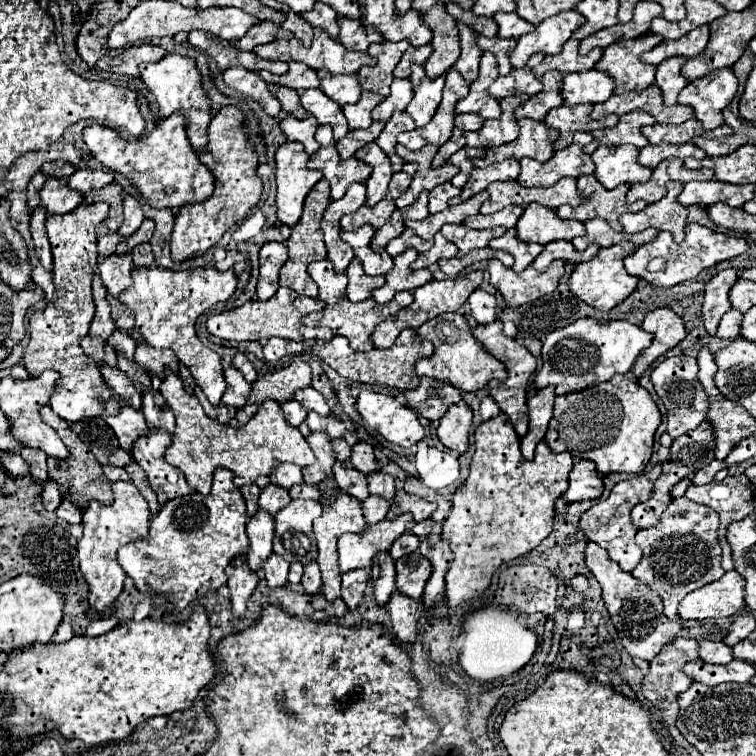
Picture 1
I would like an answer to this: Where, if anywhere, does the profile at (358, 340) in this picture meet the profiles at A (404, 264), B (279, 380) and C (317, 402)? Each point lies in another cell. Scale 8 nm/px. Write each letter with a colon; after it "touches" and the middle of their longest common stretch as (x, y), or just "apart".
A: touches (391, 298)
B: apart
C: apart

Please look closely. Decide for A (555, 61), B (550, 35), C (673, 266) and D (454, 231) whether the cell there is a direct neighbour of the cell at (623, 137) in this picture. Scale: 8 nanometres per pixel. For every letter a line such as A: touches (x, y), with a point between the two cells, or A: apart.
A: apart
B: apart
C: apart
D: apart

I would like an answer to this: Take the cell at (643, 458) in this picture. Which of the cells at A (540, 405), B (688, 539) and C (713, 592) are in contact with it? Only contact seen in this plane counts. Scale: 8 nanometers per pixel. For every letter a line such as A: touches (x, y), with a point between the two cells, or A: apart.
A: touches (551, 417)
B: apart
C: apart

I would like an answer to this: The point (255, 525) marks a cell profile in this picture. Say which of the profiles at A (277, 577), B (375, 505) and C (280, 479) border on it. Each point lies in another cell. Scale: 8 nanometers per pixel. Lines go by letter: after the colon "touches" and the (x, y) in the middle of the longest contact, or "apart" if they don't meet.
A: touches (265, 562)
B: apart
C: apart

